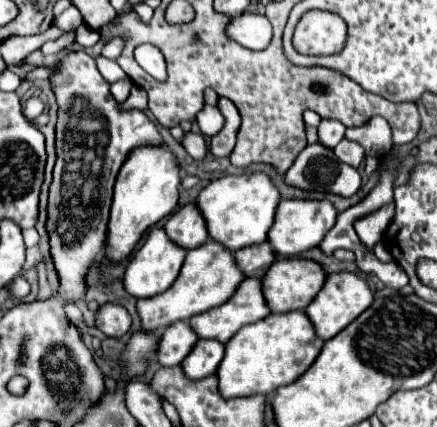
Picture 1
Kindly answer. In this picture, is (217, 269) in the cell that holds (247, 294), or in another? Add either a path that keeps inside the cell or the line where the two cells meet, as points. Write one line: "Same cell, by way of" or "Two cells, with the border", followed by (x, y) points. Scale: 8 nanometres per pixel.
Two cells, with the border (189, 321), (193, 316), (212, 311), (213, 308), (221, 307), (221, 304), (225, 304), (240, 288), (246, 277)

